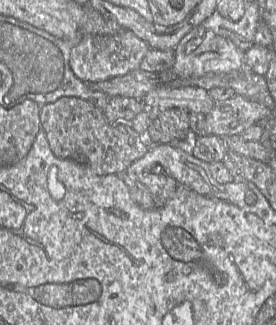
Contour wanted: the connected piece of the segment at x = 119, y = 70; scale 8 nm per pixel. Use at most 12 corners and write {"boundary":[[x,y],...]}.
{"boundary":[[122,28],[82,37],[70,67],[86,83],[140,67],[150,46]]}

